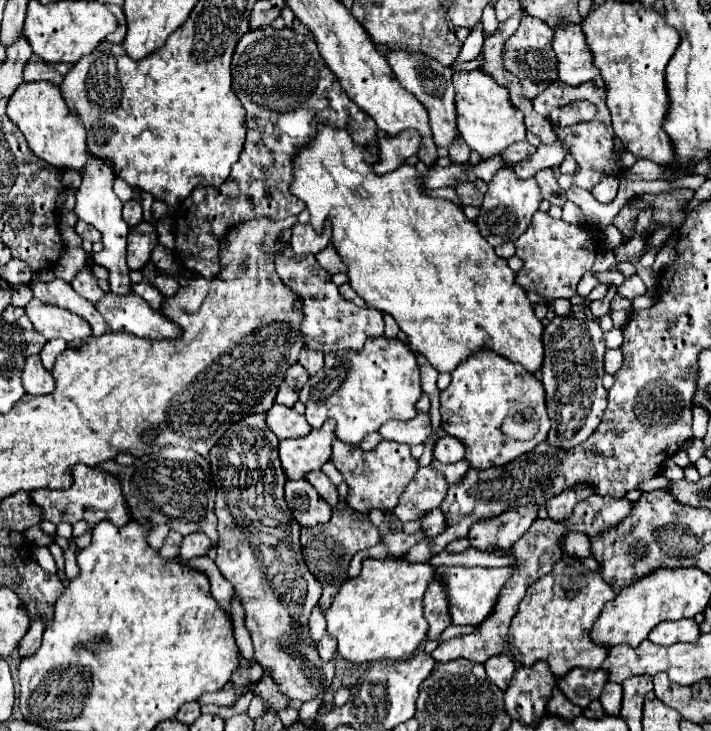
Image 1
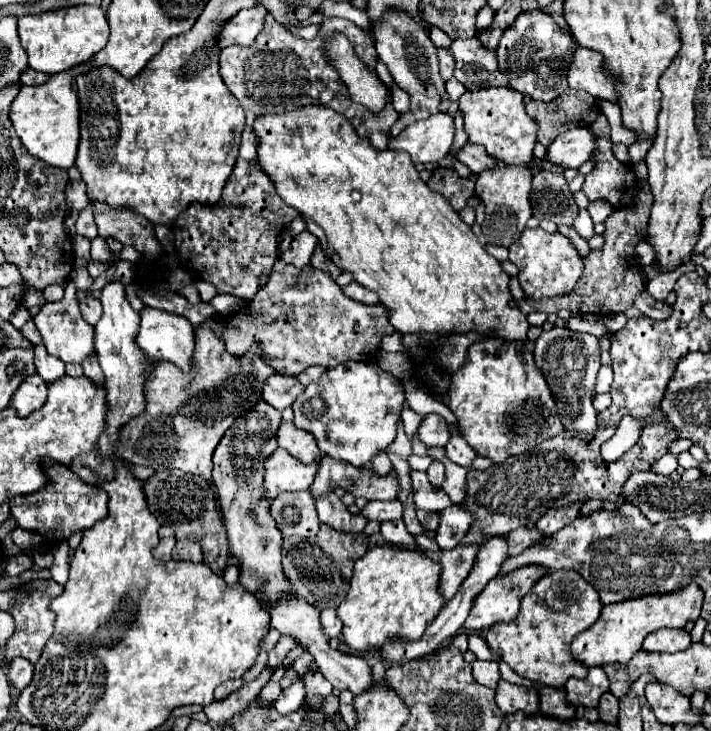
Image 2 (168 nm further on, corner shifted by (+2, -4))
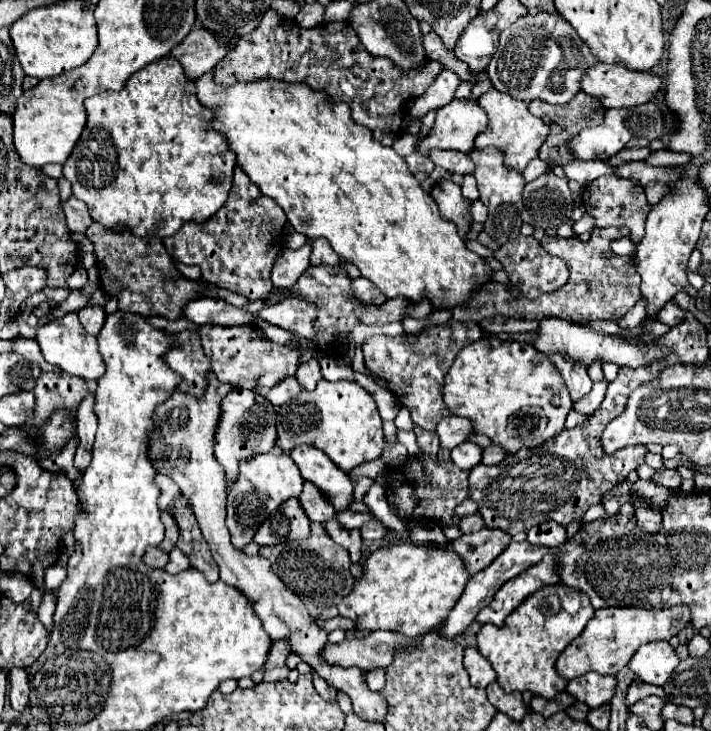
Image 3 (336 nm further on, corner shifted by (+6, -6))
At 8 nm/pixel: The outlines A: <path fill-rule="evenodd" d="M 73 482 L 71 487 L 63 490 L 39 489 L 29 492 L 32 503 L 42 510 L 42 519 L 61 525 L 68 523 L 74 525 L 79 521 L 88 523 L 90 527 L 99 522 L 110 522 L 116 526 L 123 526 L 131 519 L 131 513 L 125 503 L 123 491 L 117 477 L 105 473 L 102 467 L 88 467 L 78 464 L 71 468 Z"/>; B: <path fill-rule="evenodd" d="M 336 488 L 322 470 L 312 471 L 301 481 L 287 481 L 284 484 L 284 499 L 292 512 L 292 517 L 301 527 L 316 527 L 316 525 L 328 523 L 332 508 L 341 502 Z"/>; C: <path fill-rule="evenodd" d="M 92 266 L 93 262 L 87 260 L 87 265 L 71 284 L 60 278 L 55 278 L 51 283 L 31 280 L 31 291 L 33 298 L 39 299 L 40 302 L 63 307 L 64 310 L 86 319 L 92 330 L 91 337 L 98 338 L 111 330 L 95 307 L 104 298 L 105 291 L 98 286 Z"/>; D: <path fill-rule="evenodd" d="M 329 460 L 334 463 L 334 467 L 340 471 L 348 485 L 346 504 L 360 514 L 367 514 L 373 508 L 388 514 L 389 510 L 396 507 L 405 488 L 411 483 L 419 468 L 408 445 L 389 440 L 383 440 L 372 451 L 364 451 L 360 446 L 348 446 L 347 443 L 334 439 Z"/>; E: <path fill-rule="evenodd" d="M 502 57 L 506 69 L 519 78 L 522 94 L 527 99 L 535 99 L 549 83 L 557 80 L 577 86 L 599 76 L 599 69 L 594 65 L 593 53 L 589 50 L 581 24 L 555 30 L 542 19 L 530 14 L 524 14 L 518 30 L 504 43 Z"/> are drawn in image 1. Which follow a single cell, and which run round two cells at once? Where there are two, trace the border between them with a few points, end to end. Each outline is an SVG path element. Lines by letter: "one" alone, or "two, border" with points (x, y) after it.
A: one
B: two, border (304, 480), (318, 494), (331, 508)
C: two, border (71, 283), (71, 286), (79, 294), (95, 305)
D: one
E: two, border (555, 30), (551, 47), (555, 52), (559, 79)

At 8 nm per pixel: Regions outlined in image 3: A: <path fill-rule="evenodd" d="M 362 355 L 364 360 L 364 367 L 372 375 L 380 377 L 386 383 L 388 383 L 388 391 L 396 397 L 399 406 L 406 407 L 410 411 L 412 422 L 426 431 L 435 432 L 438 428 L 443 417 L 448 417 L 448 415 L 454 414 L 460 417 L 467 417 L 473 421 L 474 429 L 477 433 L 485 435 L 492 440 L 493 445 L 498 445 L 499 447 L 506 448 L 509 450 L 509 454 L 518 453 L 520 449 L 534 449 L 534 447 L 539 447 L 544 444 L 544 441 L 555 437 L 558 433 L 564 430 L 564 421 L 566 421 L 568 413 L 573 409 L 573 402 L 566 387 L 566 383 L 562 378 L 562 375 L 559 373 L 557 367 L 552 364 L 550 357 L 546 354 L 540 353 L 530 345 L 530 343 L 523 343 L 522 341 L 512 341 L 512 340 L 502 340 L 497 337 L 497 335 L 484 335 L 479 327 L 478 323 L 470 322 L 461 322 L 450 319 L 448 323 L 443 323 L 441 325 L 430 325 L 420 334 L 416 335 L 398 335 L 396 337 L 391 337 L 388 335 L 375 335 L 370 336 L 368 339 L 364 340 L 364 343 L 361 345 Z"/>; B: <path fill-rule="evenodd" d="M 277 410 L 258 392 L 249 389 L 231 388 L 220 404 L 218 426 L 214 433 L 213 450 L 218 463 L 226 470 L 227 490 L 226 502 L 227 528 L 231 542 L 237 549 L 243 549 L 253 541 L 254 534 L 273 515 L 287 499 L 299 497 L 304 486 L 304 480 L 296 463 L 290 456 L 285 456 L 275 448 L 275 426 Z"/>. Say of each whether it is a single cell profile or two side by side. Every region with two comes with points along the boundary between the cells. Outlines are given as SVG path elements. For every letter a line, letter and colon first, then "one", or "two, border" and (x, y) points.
A: two, border (484, 335), (473, 343), (468, 344), (453, 359), (443, 376), (442, 399), (451, 413)
B: two, border (275, 449), (243, 458), (238, 463), (237, 472), (229, 489)

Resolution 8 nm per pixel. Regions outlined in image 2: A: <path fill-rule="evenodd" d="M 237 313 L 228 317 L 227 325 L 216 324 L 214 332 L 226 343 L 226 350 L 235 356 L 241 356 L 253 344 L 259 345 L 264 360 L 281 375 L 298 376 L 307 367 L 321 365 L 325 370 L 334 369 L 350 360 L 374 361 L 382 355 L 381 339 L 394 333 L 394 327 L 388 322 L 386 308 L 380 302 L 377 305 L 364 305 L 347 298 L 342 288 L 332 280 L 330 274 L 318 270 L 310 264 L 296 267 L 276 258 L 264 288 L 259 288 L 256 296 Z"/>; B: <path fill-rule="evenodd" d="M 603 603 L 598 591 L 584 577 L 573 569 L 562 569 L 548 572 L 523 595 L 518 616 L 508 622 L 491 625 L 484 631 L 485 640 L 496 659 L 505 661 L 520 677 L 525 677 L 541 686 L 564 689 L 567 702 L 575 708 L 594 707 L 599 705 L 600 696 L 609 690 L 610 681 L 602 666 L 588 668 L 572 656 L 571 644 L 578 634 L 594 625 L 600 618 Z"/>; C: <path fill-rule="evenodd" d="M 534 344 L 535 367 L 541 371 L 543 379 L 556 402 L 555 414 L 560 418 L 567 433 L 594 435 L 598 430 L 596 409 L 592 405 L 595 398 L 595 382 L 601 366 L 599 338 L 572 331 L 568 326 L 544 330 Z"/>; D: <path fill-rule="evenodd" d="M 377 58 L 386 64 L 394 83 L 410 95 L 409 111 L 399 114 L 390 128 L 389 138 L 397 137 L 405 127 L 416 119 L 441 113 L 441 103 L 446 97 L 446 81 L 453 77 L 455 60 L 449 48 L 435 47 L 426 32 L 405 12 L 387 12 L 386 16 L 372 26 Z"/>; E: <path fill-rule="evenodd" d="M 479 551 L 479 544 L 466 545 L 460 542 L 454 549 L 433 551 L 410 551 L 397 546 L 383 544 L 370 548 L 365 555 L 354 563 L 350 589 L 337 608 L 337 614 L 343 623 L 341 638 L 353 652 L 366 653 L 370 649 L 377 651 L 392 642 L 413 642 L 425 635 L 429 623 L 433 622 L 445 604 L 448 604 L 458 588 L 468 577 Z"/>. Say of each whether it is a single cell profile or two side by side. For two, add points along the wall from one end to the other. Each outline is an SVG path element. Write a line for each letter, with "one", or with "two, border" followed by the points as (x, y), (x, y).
A: one
B: two, border (589, 668), (584, 677), (572, 676), (563, 688)
C: one
D: two, border (437, 48), (438, 70), (444, 82)
E: two, border (425, 552), (429, 558), (440, 565), (437, 590), (445, 603)

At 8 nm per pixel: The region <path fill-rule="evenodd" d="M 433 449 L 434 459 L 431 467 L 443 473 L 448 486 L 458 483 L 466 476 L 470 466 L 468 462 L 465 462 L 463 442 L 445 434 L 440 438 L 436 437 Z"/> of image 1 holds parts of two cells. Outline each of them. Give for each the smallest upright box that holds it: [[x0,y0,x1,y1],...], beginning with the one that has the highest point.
[[433,434,465,464],[431,460,470,486]]

